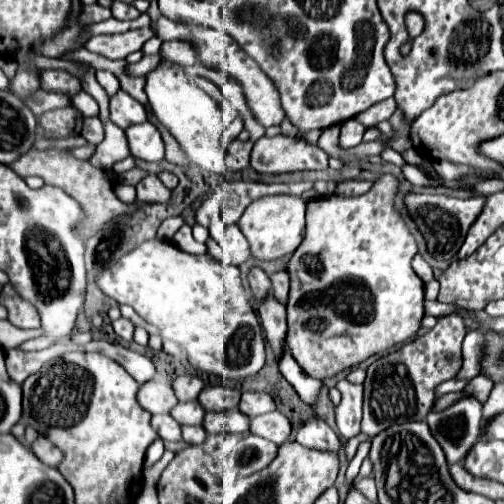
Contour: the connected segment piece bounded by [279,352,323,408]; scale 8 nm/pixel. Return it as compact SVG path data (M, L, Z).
M289 352L283 354L283 358L279 360L279 370L281 374L285 376L285 380L295 388L297 396L311 408L317 406L317 400L319 400L319 392L323 388L323 382L321 380L315 380L311 376L307 376L299 366L297 362L293 360L293 356Z

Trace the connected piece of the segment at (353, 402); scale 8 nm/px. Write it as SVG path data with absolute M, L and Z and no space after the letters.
M339 380L337 388L341 402L335 407L335 420L339 432L349 440L361 430L364 388L362 384L351 384L347 380Z

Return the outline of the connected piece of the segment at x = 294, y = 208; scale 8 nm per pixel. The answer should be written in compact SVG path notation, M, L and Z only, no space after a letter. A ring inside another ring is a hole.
M267 196L259 198L243 212L239 220L243 236L251 244L251 254L257 260L275 260L297 250L305 234L305 202L299 196Z

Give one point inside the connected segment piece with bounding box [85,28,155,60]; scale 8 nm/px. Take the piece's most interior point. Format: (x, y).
(112, 46)

